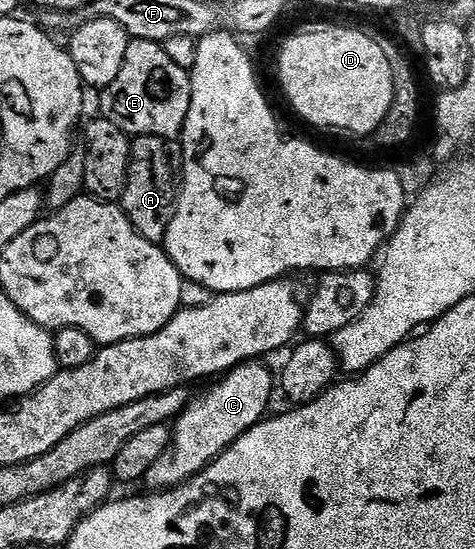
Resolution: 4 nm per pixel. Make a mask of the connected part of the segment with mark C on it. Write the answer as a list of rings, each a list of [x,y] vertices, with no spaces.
[[[248,362],[232,368],[222,378],[216,379],[208,392],[199,397],[188,399],[187,408],[173,421],[171,445],[149,466],[143,475],[142,483],[148,484],[151,492],[166,492],[189,478],[193,478],[205,466],[209,466],[241,434],[258,424],[268,415],[267,407],[271,404],[271,391],[276,391],[277,380],[263,362]]]

